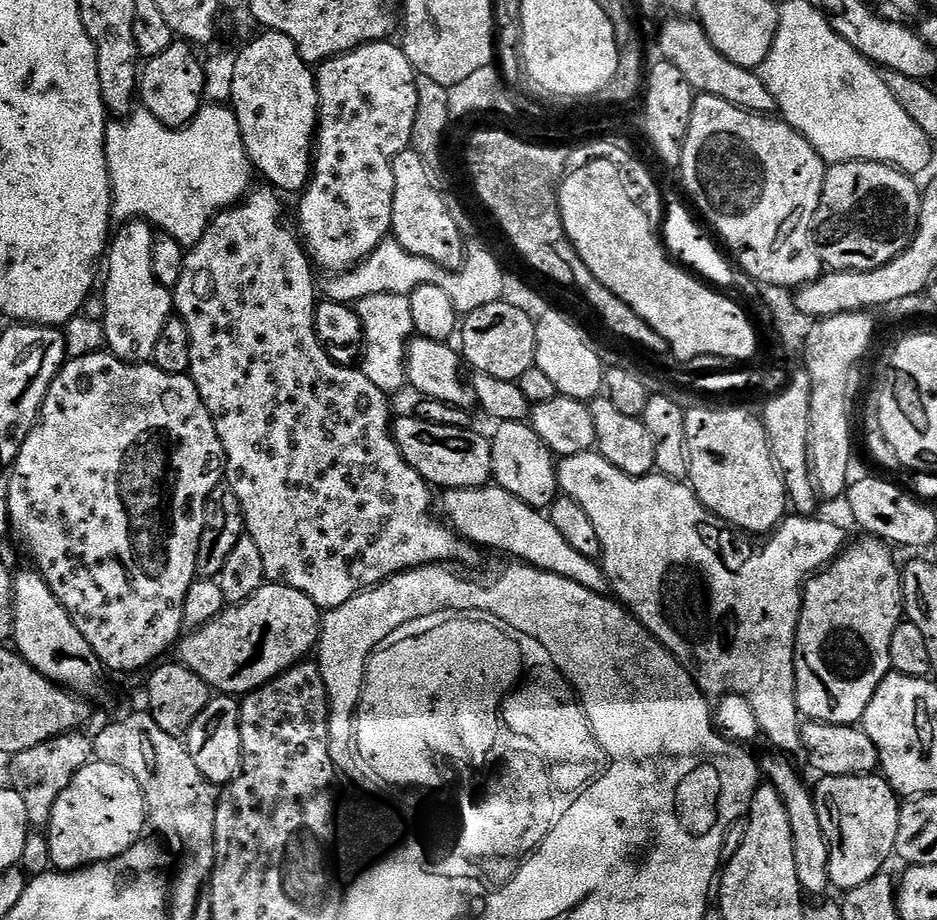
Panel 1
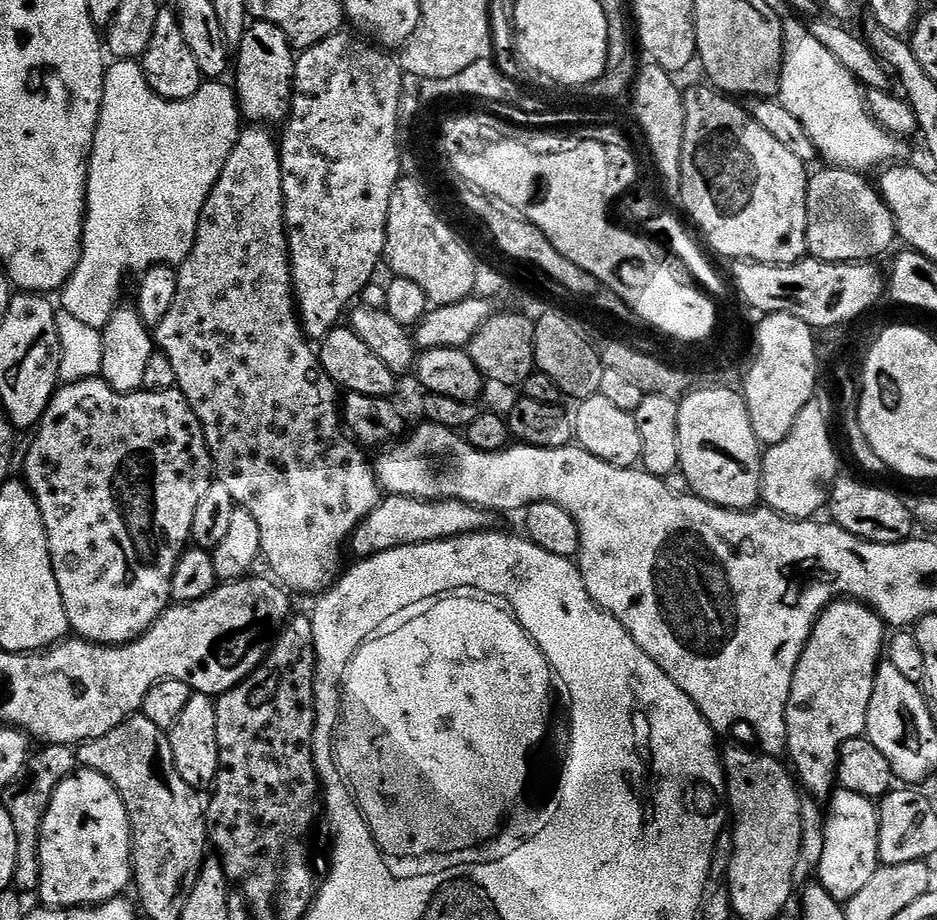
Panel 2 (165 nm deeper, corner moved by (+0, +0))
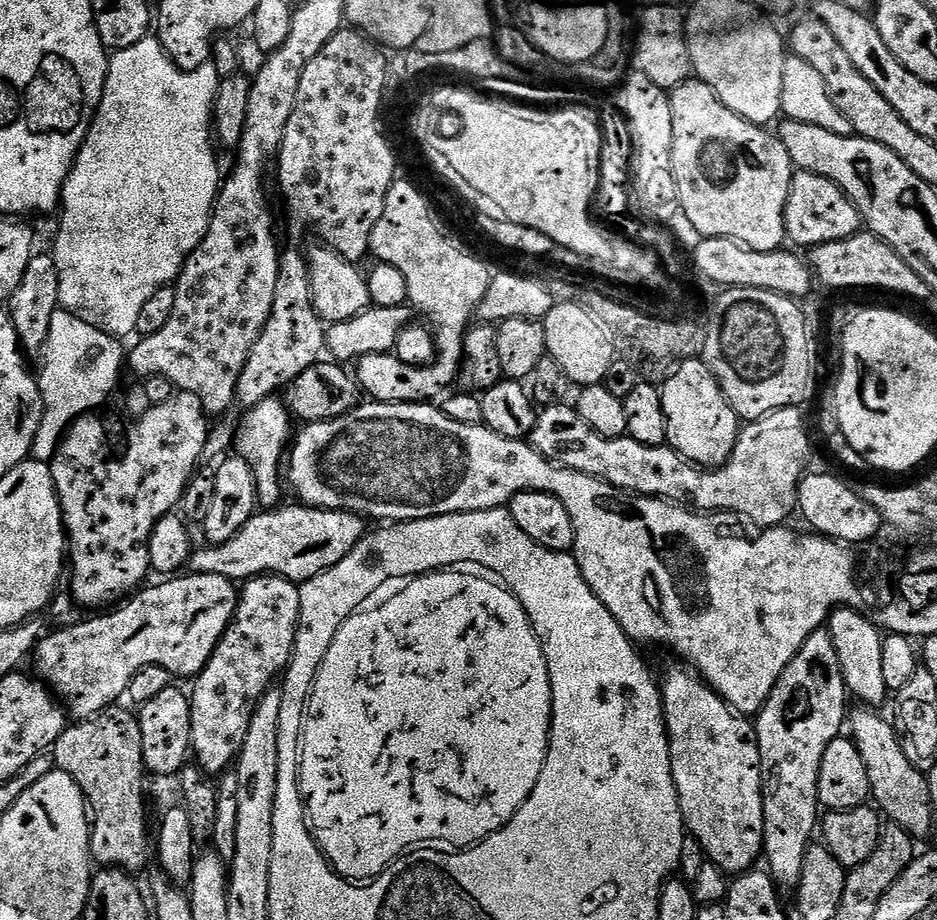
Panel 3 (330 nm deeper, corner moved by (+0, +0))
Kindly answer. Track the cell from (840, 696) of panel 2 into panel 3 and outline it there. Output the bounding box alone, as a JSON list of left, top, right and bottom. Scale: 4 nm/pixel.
[754,630,846,890]

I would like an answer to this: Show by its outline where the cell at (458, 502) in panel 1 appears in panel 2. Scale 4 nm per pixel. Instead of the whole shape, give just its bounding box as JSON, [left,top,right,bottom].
[350,495,493,558]

